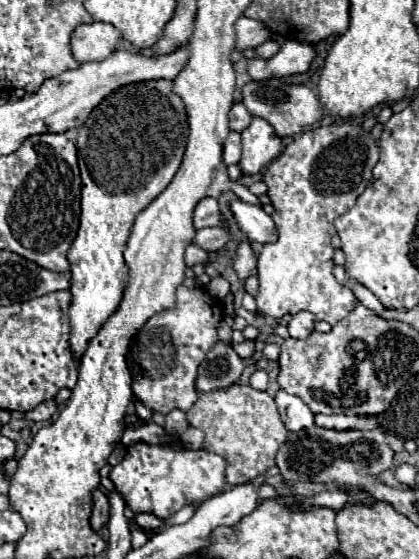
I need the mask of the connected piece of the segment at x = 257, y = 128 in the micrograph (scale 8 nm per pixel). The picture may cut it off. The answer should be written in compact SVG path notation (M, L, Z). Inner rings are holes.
M253 118L251 126L241 132L241 140L243 156L239 160L239 168L247 176L261 172L261 168L265 168L273 158L277 158L283 148L281 138L263 118Z

